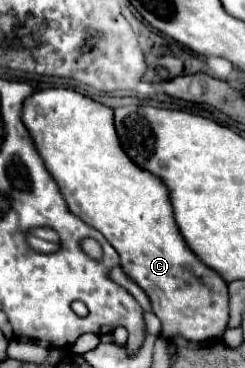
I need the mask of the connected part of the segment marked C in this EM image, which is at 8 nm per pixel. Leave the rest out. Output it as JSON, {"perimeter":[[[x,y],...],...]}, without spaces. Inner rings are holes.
{"perimeter":[[[45,88],[25,98],[21,120],[35,144],[35,150],[41,154],[45,166],[49,168],[49,174],[59,186],[69,210],[87,226],[93,226],[107,238],[107,242],[119,252],[121,268],[125,270],[125,274],[129,274],[151,298],[153,312],[163,324],[163,336],[171,338],[173,334],[181,334],[183,338],[193,342],[221,338],[229,322],[227,284],[217,278],[213,270],[201,266],[201,262],[197,262],[197,258],[189,254],[185,242],[181,242],[181,234],[177,234],[165,186],[151,178],[149,172],[137,170],[137,166],[133,166],[133,162],[125,158],[125,152],[117,142],[113,110],[71,88]]]}

